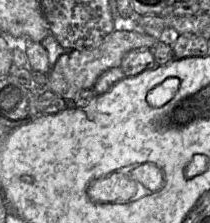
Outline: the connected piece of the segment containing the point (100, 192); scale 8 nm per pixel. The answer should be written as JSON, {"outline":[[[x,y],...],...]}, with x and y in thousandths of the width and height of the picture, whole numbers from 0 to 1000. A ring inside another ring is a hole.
{"outline":[[[529,780],[443,807],[419,834],[419,879],[448,906],[600,901],[648,865],[652,816],[581,780]]]}

